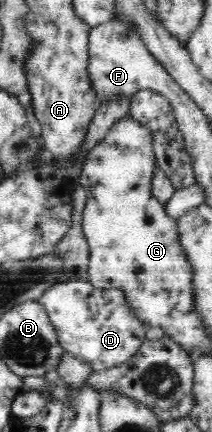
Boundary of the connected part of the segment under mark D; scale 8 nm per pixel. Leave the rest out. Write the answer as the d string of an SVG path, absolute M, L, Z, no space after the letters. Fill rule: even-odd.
M70 279L52 286L38 301L46 309L60 346L76 357L90 361L94 372L126 362L147 339L147 325L132 317L120 289L104 290L88 280Z

